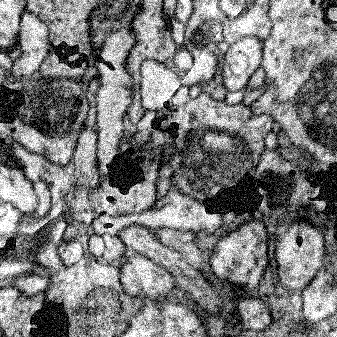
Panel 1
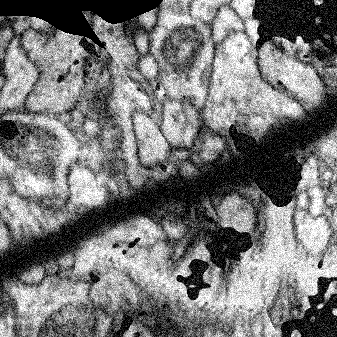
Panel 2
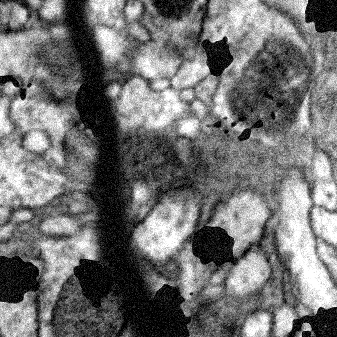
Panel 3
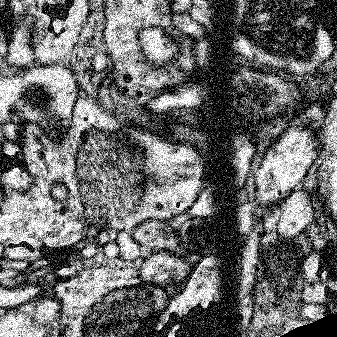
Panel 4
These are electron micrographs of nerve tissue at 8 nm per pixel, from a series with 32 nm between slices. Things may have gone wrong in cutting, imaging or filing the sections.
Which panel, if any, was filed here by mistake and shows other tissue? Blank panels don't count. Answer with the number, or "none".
none

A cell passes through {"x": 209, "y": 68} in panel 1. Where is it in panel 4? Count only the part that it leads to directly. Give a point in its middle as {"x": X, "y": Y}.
{"x": 160, "y": 46}

